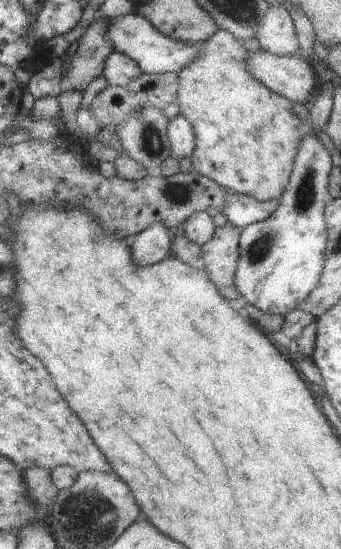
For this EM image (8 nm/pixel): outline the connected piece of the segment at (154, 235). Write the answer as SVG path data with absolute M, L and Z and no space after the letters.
M162 222L152 224L148 229L134 236L130 251L132 261L138 266L150 267L162 263L170 257L173 229L166 227Z

